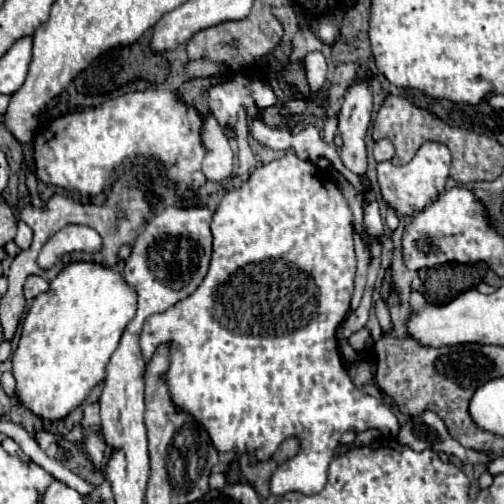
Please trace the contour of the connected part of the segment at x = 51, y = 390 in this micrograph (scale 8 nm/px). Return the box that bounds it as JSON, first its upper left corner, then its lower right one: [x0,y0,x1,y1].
[11,262,135,420]

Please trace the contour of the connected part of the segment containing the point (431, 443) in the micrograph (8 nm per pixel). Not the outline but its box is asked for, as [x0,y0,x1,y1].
[399,412,489,464]

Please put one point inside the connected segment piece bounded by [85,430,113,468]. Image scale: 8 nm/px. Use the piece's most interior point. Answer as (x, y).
(97, 450)

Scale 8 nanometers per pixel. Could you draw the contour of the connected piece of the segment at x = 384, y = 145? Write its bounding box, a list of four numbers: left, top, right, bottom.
[373,140,395,162]

